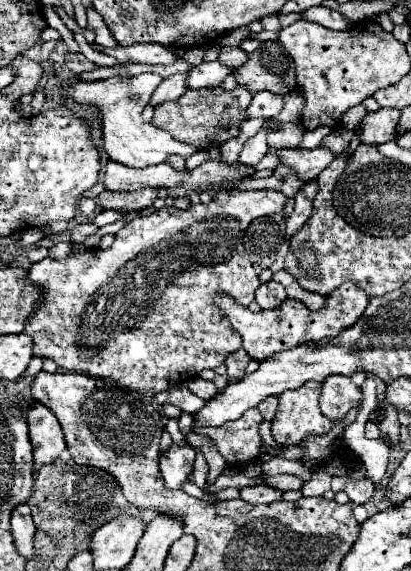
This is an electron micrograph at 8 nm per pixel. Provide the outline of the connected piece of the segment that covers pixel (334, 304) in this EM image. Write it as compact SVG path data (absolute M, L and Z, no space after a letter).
M343 283L343 287L326 296L325 307L319 311L309 311L300 300L291 298L285 299L285 303L281 303L281 307L277 307L275 311L259 311L259 313L241 307L241 303L237 303L233 297L225 293L217 293L213 299L229 319L231 327L243 337L243 349L257 361L269 359L271 355L287 351L305 341L319 341L323 337L333 337L343 329L351 327L367 307L365 291L353 283Z

